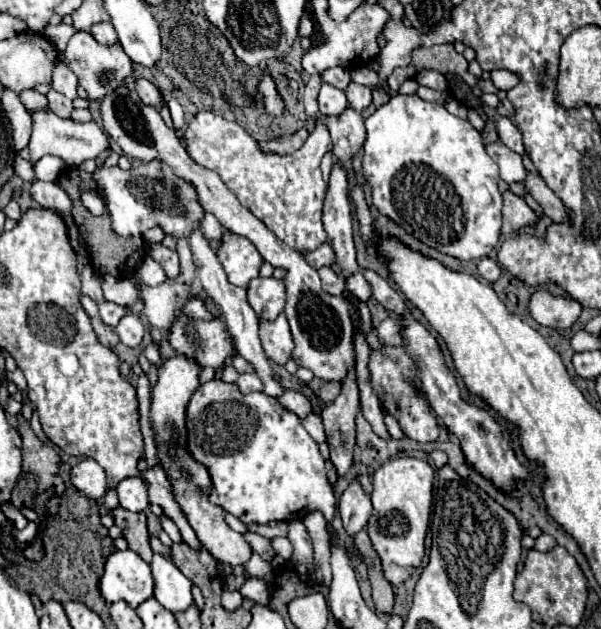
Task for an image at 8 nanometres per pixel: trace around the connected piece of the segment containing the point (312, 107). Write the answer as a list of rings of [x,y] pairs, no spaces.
[[[314,74],[304,90],[304,104],[306,104],[306,114],[310,118],[316,118],[316,128],[312,130],[312,134],[308,136],[308,140],[302,144],[302,148],[294,154],[288,156],[280,156],[280,154],[268,154],[262,152],[258,148],[258,142],[236,122],[230,122],[214,112],[198,112],[194,116],[194,120],[188,124],[184,136],[180,138],[182,146],[186,146],[188,154],[200,164],[206,166],[210,170],[214,170],[216,174],[220,174],[220,178],[226,182],[226,186],[236,194],[236,198],[242,202],[242,206],[246,206],[258,220],[262,220],[282,242],[286,242],[290,248],[298,250],[298,252],[306,252],[306,250],[316,250],[322,242],[326,242],[326,232],[322,226],[322,202],[324,202],[324,194],[326,194],[326,184],[322,178],[322,170],[320,170],[320,160],[322,156],[332,150],[332,140],[328,134],[326,124],[320,122],[322,112],[318,110],[318,92],[320,92],[320,84],[322,78],[318,74]]]

